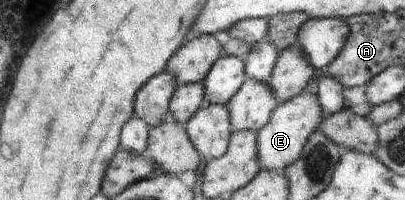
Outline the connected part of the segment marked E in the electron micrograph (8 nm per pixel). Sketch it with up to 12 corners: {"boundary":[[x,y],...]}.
{"boundary":[[307,90],[257,131],[260,170],[297,162],[323,112]]}

